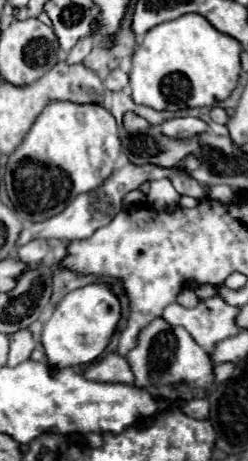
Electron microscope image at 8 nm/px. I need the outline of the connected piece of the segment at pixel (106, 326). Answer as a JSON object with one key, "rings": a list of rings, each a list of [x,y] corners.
{"rings":[[[90,283],[76,291],[70,291],[54,309],[42,331],[42,345],[48,357],[48,363],[58,369],[92,363],[102,355],[110,337],[116,331],[116,325],[122,315],[120,299],[112,293],[106,283]]]}

